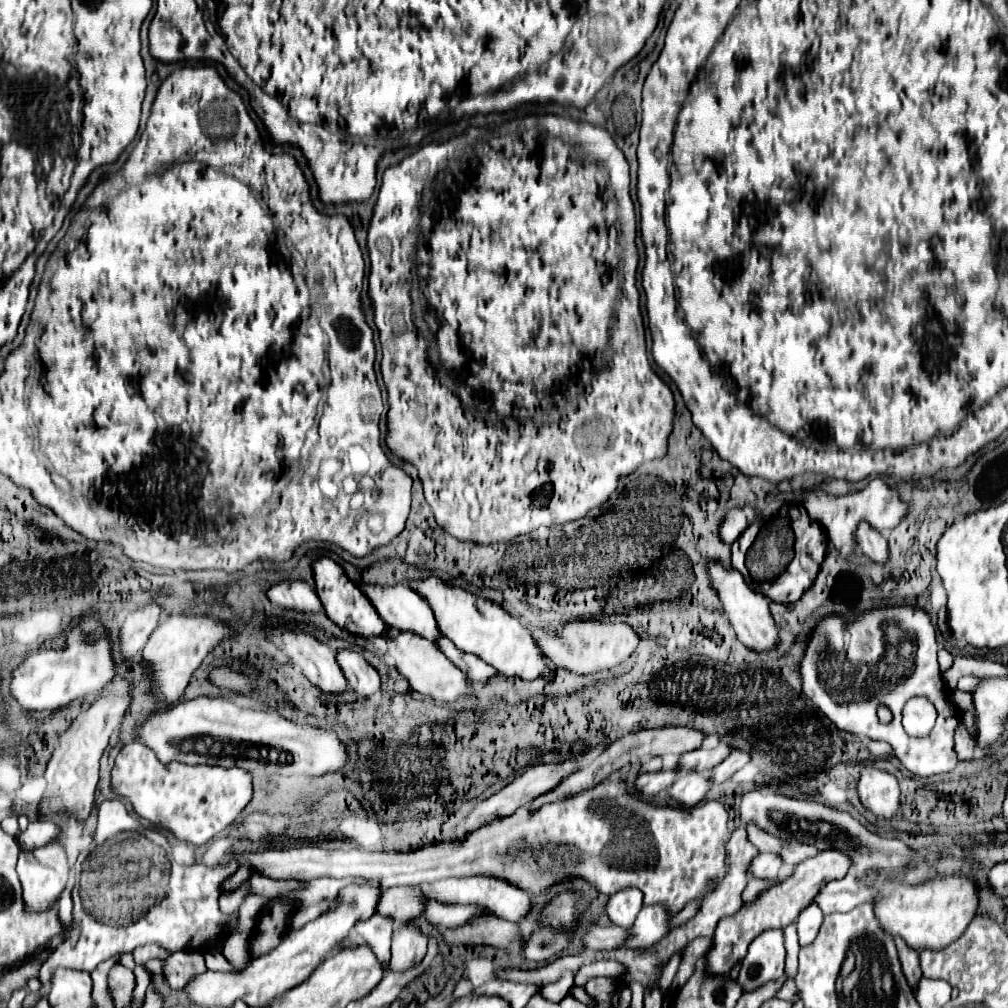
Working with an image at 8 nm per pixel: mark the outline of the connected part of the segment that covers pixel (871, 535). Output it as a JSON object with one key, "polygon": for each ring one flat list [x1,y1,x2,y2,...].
{"polygon":[[859,524,859,528,855,530,855,544,859,552,863,552,875,562,885,562,889,558,887,540,881,538,881,534,875,532,875,528,869,528,869,524]]}

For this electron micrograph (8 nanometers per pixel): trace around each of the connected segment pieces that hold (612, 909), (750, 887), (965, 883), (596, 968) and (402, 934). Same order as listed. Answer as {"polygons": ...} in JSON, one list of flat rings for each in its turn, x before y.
{"polygons":[[[623,888,609,898,605,912,615,926,629,928,635,922,641,908,643,908,643,894,637,888]],[[751,878,749,880,749,884,747,884,747,888,743,890,743,904,747,902,747,900,755,900,755,896,759,896,759,892,763,892,763,888,769,888,771,884,767,882,767,880,755,880,755,878]],[[937,876,923,884,895,884,889,896,875,904,877,920,891,936,903,936,915,950,941,950,955,942,979,910,979,884,975,876]],[[599,960,591,962,587,966,581,966,581,970,575,974,575,984,585,984,589,978,597,976,609,976,609,978,621,978,625,974,625,968,613,960]],[[409,922,393,930,391,970,405,970,423,960,427,952,427,938]]]}

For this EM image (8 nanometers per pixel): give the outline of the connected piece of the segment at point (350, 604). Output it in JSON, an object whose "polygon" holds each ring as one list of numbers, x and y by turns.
{"polygon":[[317,558,313,562,313,580,315,580,315,592,323,604,323,610,325,614,341,628,353,632,353,634,361,634,365,638,371,638,371,636,381,636,385,634,385,630,389,628,381,618,379,614,375,612,375,608,371,606,371,602,365,598,365,594,345,576,343,568,339,564,335,564,331,558]]}

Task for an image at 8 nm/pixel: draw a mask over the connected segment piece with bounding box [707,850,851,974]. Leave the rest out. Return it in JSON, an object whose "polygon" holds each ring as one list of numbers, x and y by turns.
{"polygon":[[823,850,817,856,801,862,795,872,765,890,753,904,743,906,735,916,723,918,715,930,713,936,713,950,707,954,707,966,713,974,725,974,729,972,741,958,745,958,749,944,767,928,785,928,791,924,799,912,813,900,813,896,819,892,819,888,831,880,843,878,851,868,851,858,843,854,841,850]]}

